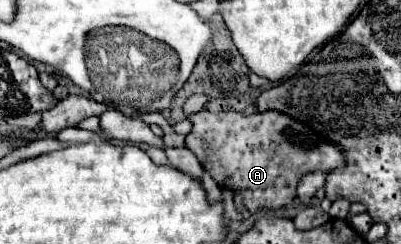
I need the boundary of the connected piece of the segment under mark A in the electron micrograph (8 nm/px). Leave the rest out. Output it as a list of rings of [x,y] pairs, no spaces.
[[[199,111],[187,117],[193,123],[191,133],[185,137],[185,147],[195,153],[199,163],[205,171],[215,179],[215,183],[221,189],[231,189],[235,193],[243,195],[243,205],[249,213],[257,213],[261,209],[265,211],[277,211],[285,205],[289,205],[295,197],[295,189],[299,179],[309,171],[333,171],[343,167],[343,153],[337,145],[331,145],[323,141],[319,135],[309,131],[303,123],[293,121],[285,117],[279,111],[265,111],[255,113],[251,117],[245,117],[237,111],[227,113],[211,113],[211,111]]]

